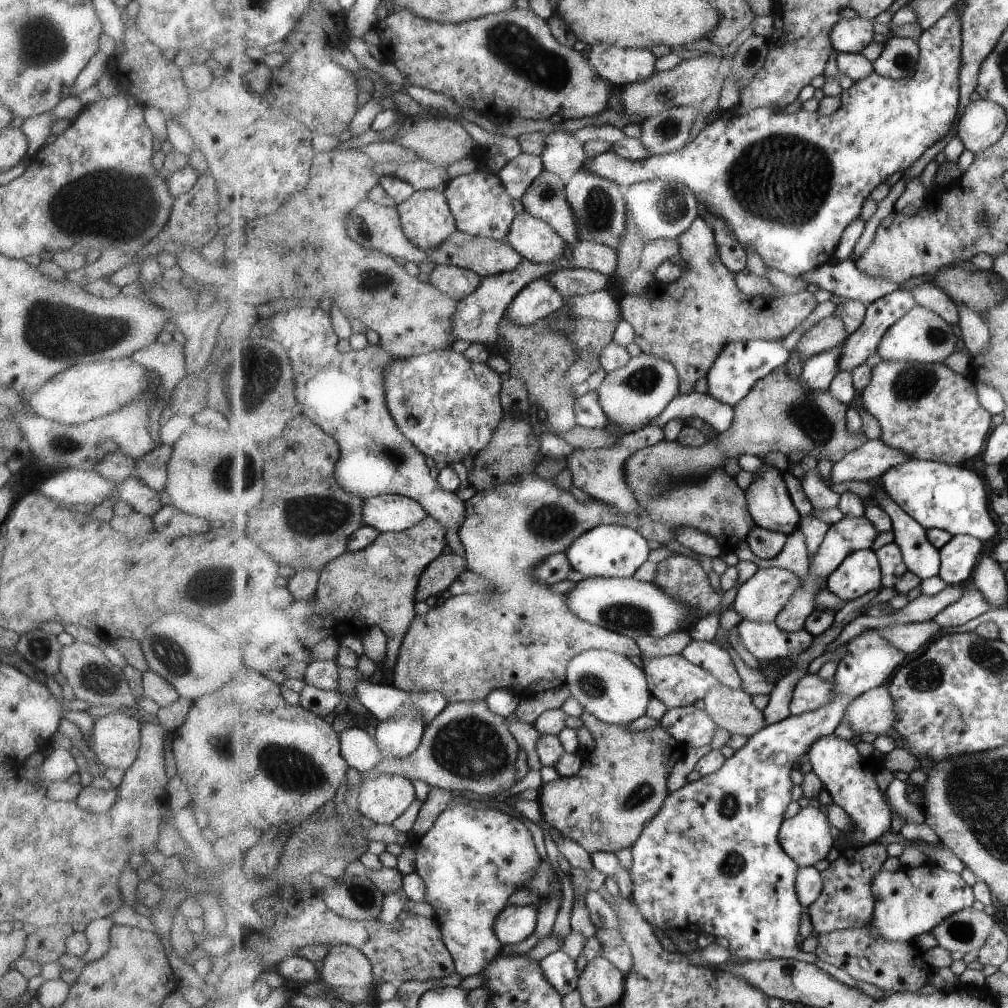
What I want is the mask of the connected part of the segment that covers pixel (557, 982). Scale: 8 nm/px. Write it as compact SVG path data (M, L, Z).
M563 950L549 954L540 964L545 978L559 990L561 996L578 989L580 980L577 962Z

